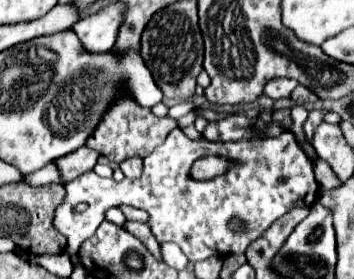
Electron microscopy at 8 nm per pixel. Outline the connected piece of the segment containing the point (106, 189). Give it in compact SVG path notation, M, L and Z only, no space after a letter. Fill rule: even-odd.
M178 127L170 131L166 141L144 159L144 173L140 179L104 179L94 171L76 177L70 183L70 193L66 185L66 197L56 207L54 227L66 237L66 251L78 251L78 247L96 233L96 227L104 219L108 207L132 205L144 209L150 219L148 225L158 243L176 243L184 255L196 263L208 257L222 257L244 253L246 247L258 239L278 217L288 213L296 201L304 199L308 193L312 197L318 191L314 179L312 161L306 157L296 135L290 131L280 133L272 139L244 139L234 143L222 141L192 141ZM206 155L226 155L240 161L226 175L210 181L194 181L190 177L190 167L196 159ZM78 203L86 203L84 211L74 211ZM232 217L244 219L248 223L246 231L236 235L226 225Z

